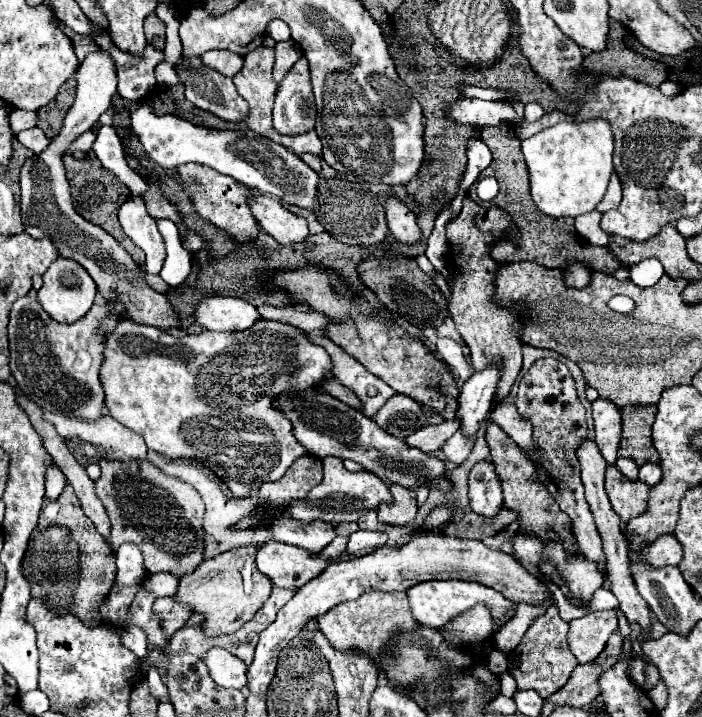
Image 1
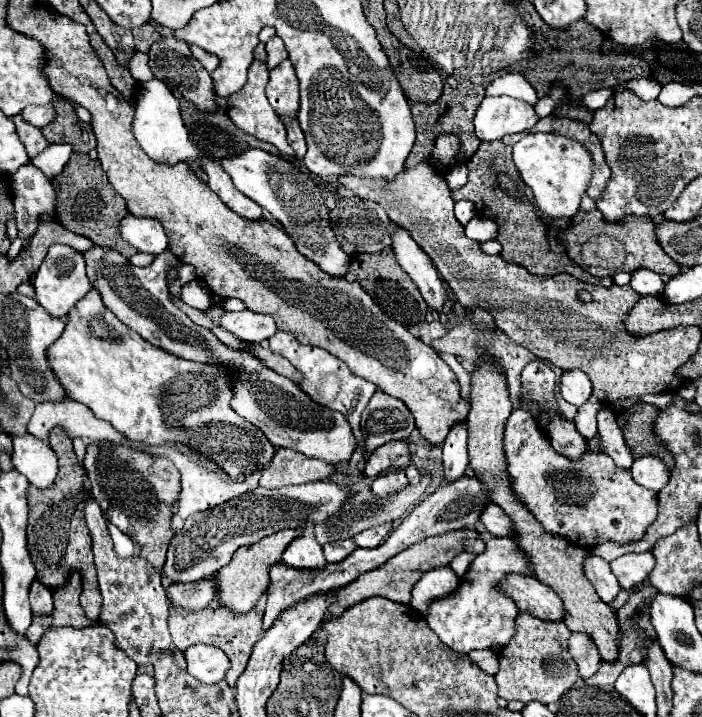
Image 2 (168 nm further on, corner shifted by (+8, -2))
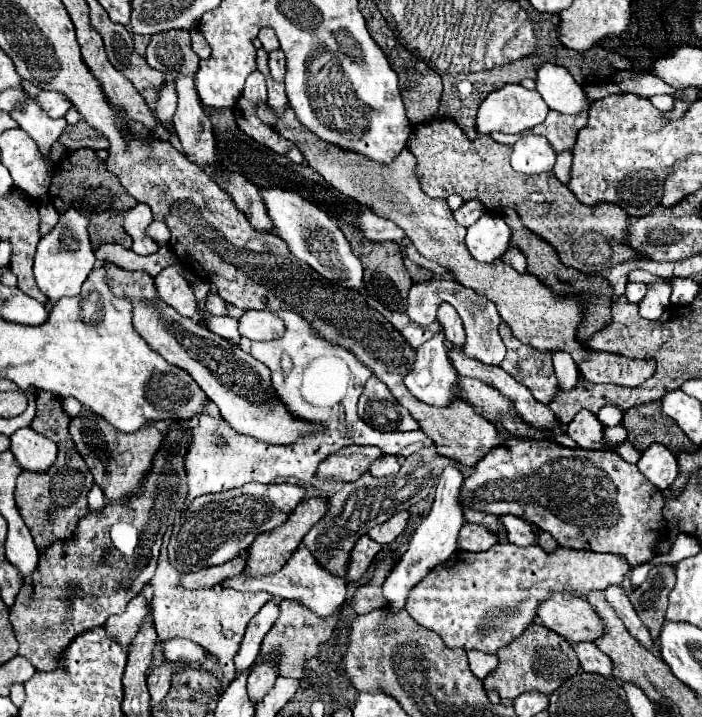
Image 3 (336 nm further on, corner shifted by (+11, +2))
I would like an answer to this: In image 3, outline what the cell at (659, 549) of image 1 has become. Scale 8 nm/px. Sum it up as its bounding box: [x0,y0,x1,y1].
[405,542,633,652]

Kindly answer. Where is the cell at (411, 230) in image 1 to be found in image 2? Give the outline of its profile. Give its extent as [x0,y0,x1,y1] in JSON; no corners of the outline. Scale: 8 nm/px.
[392,228,446,312]

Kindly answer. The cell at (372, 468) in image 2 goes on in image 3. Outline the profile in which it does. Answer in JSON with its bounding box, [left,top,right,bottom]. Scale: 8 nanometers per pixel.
[319,446,383,482]

